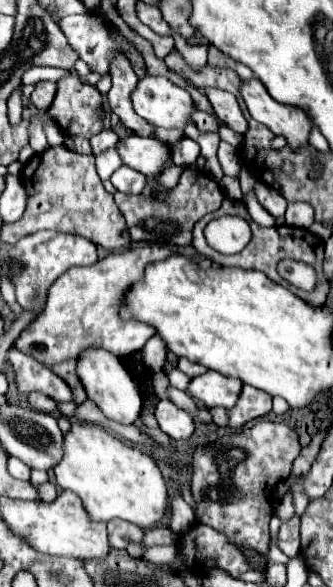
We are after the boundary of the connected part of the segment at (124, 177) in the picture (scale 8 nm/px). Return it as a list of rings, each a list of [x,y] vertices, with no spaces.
[[[121,166],[113,172],[111,184],[123,194],[141,194],[147,186],[147,176],[139,174],[137,170],[131,170],[129,166]]]

